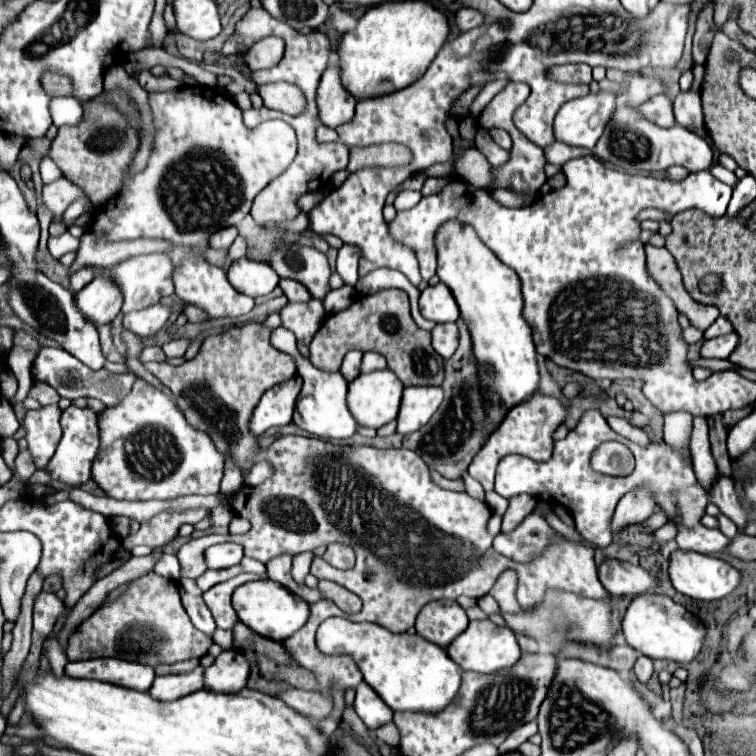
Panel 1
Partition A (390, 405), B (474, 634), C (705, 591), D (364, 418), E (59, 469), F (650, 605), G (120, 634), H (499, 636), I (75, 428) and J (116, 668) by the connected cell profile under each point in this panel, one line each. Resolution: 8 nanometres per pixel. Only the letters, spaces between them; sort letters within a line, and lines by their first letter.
A D
B H
C
E I
F
G
J

